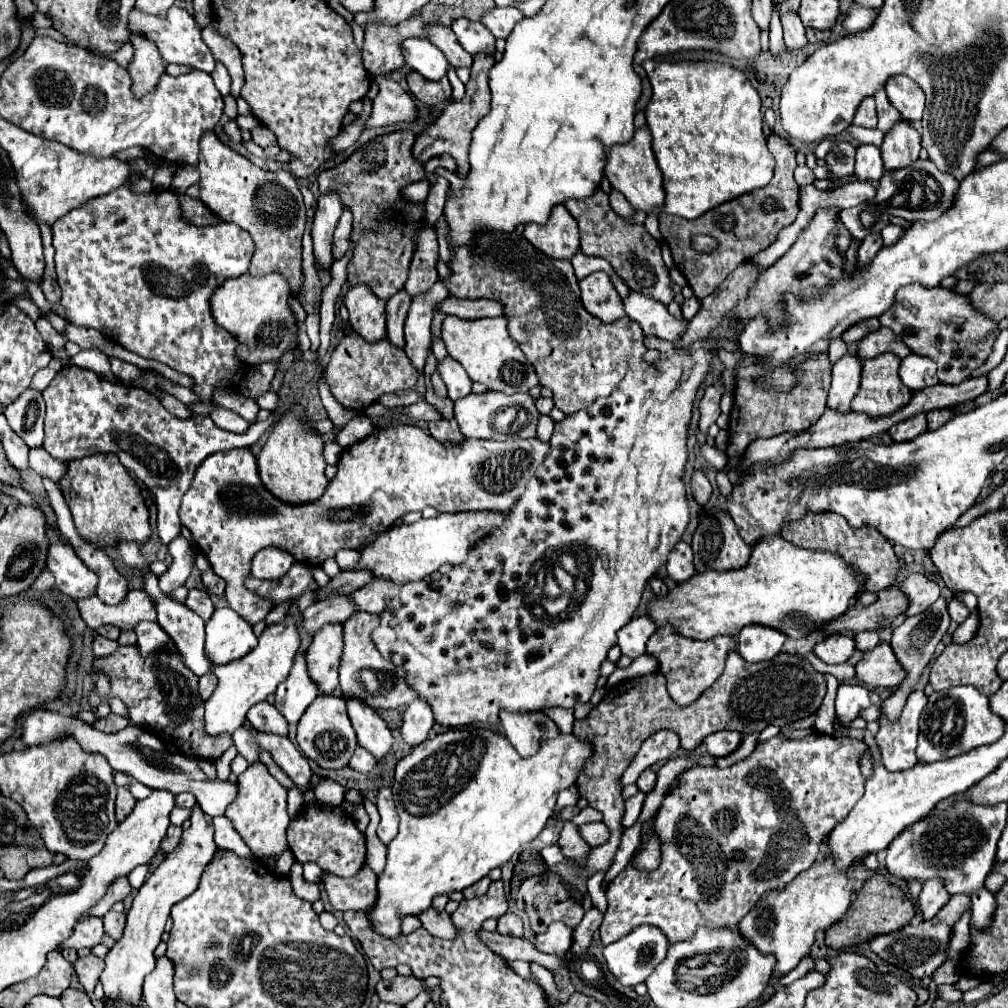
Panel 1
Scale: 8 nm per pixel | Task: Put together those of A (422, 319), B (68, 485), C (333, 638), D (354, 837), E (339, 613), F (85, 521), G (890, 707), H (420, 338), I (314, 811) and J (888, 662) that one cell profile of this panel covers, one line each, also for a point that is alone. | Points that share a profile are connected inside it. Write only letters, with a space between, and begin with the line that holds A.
A H
B F
C
D I
E
G
J

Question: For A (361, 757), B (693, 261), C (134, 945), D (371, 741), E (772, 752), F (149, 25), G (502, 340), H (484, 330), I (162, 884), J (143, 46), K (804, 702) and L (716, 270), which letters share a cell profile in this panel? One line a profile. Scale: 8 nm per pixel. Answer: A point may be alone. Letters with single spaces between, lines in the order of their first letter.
A
B L
C I
D
E
F
G H
J
K

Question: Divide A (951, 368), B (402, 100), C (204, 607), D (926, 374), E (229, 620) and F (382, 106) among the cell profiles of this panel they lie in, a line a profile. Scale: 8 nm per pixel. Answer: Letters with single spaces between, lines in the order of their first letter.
A
B F
C
D
E

